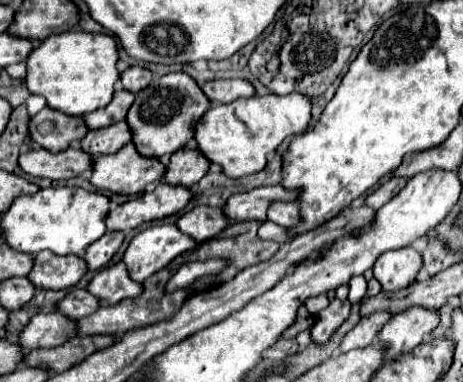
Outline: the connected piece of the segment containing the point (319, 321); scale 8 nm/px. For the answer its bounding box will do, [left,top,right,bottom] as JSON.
[312,299,350,345]

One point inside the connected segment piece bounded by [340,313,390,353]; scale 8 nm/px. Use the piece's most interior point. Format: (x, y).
(364, 333)

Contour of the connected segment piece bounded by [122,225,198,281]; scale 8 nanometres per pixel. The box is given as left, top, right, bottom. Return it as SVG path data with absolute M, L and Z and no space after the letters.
M154 225L140 231L124 253L124 263L134 281L144 281L156 271L164 269L178 255L198 245L190 235L182 233L176 225Z

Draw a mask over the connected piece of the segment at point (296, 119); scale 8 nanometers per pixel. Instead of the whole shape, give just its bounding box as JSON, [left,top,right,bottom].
[196,93,312,179]

